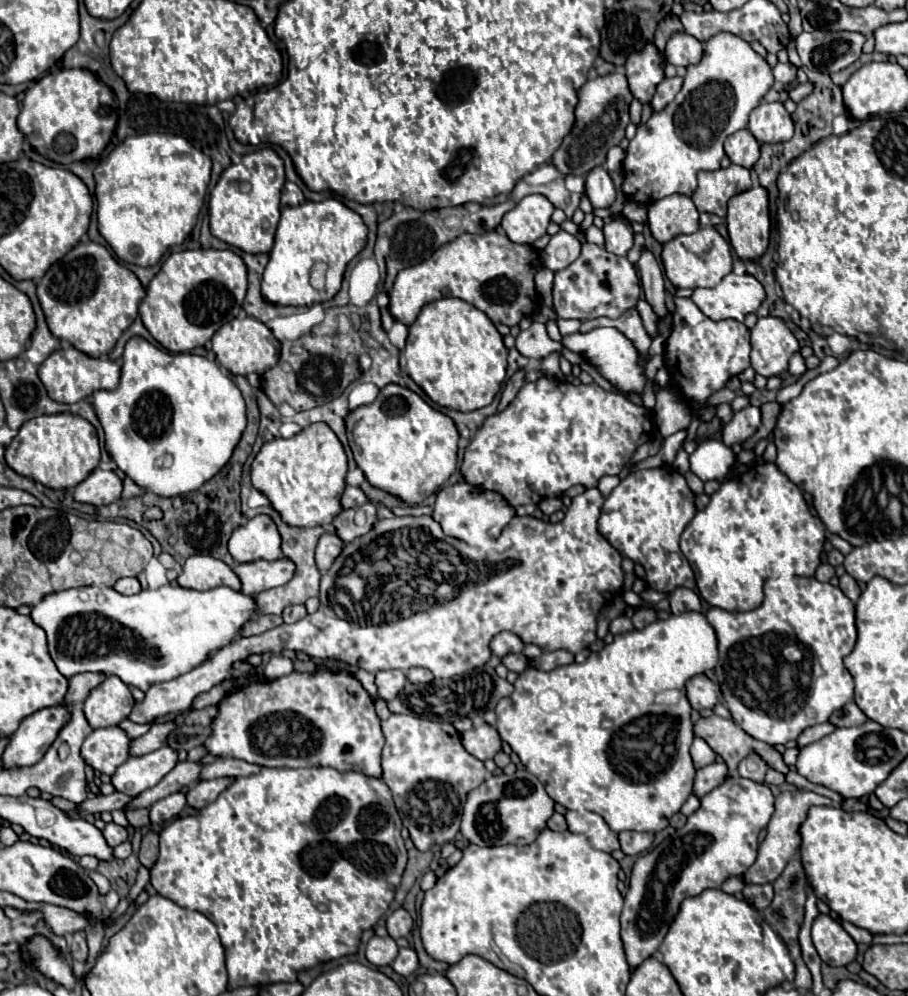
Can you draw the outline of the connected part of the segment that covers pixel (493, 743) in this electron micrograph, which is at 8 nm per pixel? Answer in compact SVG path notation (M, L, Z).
M484 723L480 727L472 727L470 731L464 731L462 745L470 755L474 755L480 761L486 761L486 759L494 759L494 755L502 749L502 739L492 725Z

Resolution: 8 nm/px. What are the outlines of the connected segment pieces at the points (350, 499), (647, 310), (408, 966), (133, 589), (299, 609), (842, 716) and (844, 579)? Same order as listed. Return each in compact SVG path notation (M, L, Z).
M346 487L342 497L340 497L340 503L344 509L350 509L350 507L360 507L364 505L368 499L366 495L362 493L362 489L354 489L354 487Z
M640 299L640 301L636 303L636 311L640 313L640 319L642 319L644 329L648 331L648 335L650 335L652 339L656 339L660 333L658 333L658 319L656 319L652 307L650 307L644 299Z
M400 949L398 957L394 959L392 963L392 969L398 973L398 975L412 975L416 969L418 969L418 955L414 949Z
M124 577L124 579L118 579L114 589L122 595L134 595L134 593L140 593L140 583L136 577Z
M292 605L292 607L286 607L284 613L282 613L282 619L284 623L294 623L294 621L300 621L306 617L306 607L304 605Z
M856 703L844 705L840 711L836 711L830 717L830 723L836 727L856 727L856 725L864 725L866 721L868 721L868 717L860 711L860 707Z
M844 573L844 575L840 577L840 589L842 589L842 593L844 593L846 597L850 597L852 601L856 601L856 599L858 599L860 587L858 587L856 579L854 579L854 577L850 577L848 573Z

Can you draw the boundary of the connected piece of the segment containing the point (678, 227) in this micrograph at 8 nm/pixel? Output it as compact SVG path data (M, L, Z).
M668 195L648 207L648 227L660 243L678 233L694 233L700 227L698 209L688 195Z

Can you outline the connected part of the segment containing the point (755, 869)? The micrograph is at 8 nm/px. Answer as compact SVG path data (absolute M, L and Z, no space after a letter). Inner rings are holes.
M794 789L794 791L782 791L778 797L776 797L776 811L766 827L766 837L764 841L760 843L758 847L758 859L754 861L752 867L746 869L746 873L742 875L744 877L744 883L746 885L762 885L762 883L774 883L780 873L784 871L788 859L798 851L800 847L800 825L804 823L804 819L808 817L808 809L812 805L832 805L832 801L828 797L822 797L822 795L816 795L812 791L800 791L800 789Z

